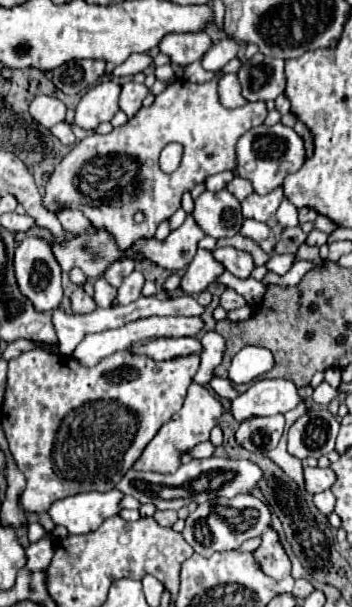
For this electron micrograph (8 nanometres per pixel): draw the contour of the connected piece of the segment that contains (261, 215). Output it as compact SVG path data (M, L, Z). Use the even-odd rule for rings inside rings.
M277 187L269 195L251 193L247 199L241 201L243 217L249 217L249 219L255 219L261 223L269 223L269 221L273 221L273 215L281 201L283 201L283 187Z

